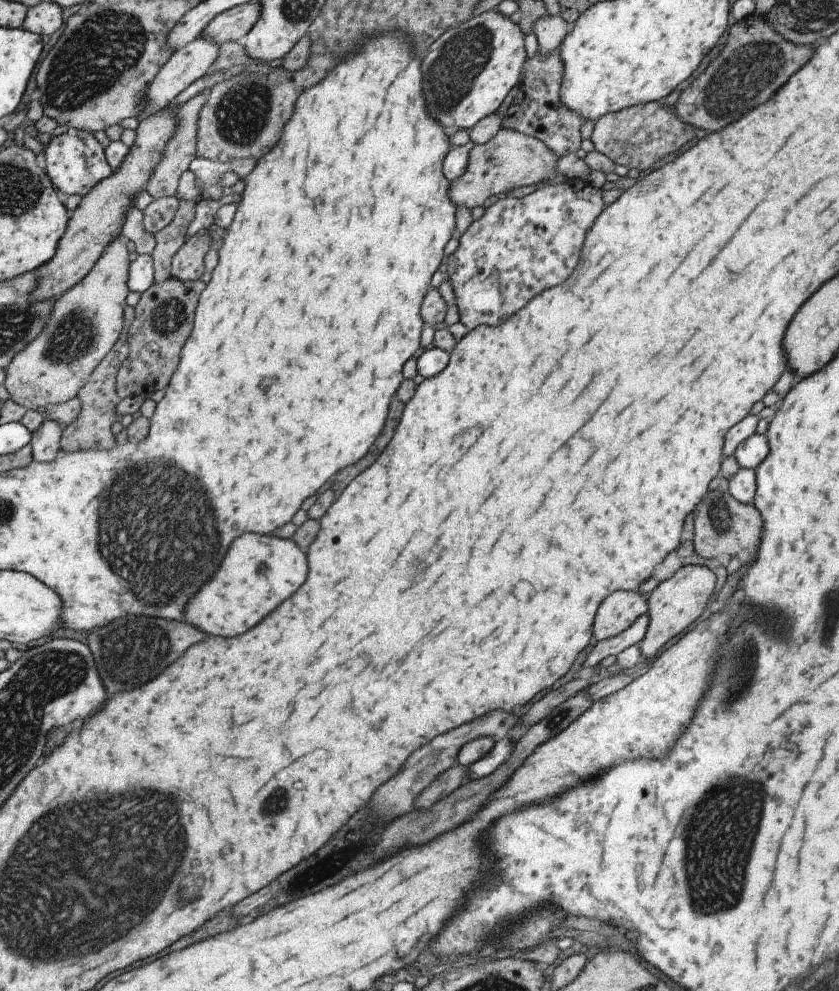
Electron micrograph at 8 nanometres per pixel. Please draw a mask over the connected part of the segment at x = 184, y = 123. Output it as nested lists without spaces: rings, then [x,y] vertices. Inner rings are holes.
[[[207,90],[199,91],[195,96],[187,100],[187,102],[176,108],[174,112],[176,123],[172,132],[173,136],[166,140],[159,162],[156,164],[158,171],[149,178],[143,188],[151,198],[160,199],[175,196],[180,170],[187,170],[189,162],[195,157],[196,122],[202,104],[207,100],[207,94]]]

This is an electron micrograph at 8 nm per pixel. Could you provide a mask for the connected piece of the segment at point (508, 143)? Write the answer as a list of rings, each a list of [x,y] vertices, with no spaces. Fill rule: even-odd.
[[[501,127],[487,142],[473,145],[468,152],[465,172],[449,183],[448,197],[454,205],[485,206],[513,188],[539,184],[554,178],[558,158],[538,138],[528,137],[516,130]]]

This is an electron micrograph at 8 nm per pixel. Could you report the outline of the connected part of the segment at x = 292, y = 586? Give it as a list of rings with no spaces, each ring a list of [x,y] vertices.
[[[243,534],[229,544],[217,572],[183,608],[183,620],[211,636],[237,636],[261,622],[305,580],[305,554],[292,540]]]

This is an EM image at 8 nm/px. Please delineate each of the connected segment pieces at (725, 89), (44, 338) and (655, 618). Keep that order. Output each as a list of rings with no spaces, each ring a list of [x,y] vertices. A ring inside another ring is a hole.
[[[747,15],[729,25],[725,45],[708,66],[686,89],[675,103],[676,115],[688,125],[705,132],[721,130],[723,126],[739,120],[745,114],[745,88],[747,112],[757,108],[761,100],[767,102],[771,94],[787,82],[813,54],[813,46],[795,46],[783,38],[765,18],[765,15]],[[769,84],[769,86],[767,86]],[[759,94],[759,98],[751,96]]]
[[[119,236],[111,239],[101,251],[95,264],[75,286],[66,290],[61,296],[53,299],[53,306],[42,329],[19,352],[16,352],[4,368],[3,386],[8,392],[9,400],[23,408],[35,410],[39,406],[67,402],[78,393],[91,371],[99,361],[111,350],[123,328],[123,309],[129,292],[128,279],[129,252],[131,245]]]
[[[681,565],[670,577],[663,579],[649,594],[647,594],[646,611],[648,616],[648,625],[644,637],[638,642],[642,660],[649,659],[655,654],[675,641],[693,620],[699,618],[699,615],[705,610],[705,607],[714,597],[714,588],[716,585],[716,576],[709,568],[699,565]]]

